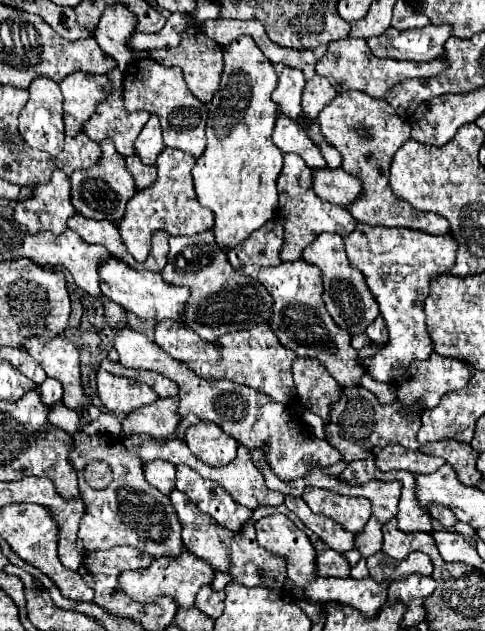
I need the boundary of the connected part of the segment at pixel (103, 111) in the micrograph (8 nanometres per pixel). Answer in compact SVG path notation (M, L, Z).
M122 91L112 93L104 103L100 103L84 125L84 133L96 143L110 139L120 155L134 155L134 141L148 121L150 113L146 111L126 111L122 103Z

